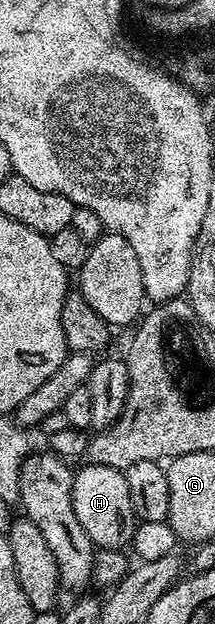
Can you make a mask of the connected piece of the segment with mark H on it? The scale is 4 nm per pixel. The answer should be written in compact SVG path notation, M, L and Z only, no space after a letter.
M89 463L83 464L83 469L80 468L74 475L74 510L76 511L76 519L80 519L80 527L84 527L84 531L88 535L88 539L98 549L120 549L125 550L127 546L134 540L134 530L136 528L136 518L132 511L132 499L128 499L128 483L126 482L126 475L123 470L113 469L112 467L104 467L103 465L91 465Z

